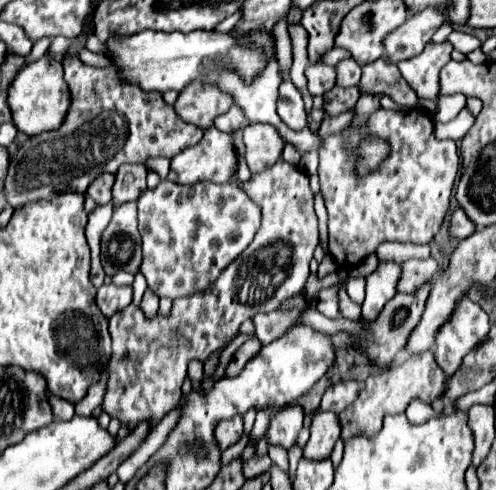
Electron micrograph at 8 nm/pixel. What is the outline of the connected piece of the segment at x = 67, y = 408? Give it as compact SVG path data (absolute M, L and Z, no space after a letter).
M51 396L51 408L53 408L53 416L55 420L69 420L73 414L75 414L75 404L63 400L63 398L57 398L57 396Z

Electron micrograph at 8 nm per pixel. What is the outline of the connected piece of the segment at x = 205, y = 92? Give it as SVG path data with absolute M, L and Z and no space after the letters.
M197 80L197 84L189 84L189 88L179 94L173 110L181 120L205 130L213 126L213 120L227 112L231 104L233 98L227 92L219 92L217 86Z

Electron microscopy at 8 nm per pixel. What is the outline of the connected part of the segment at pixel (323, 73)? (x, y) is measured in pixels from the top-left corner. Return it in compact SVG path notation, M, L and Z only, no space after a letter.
M311 64L305 70L307 76L307 90L311 96L323 96L325 92L329 92L335 86L335 76L333 76L333 66L327 64Z

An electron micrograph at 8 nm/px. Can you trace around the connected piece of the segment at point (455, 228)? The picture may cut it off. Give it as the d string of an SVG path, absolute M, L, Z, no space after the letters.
M457 208L453 214L451 214L451 228L449 228L449 234L457 240L463 240L467 236L471 236L475 232L475 224L471 224L471 220L465 216L465 212L461 208Z

